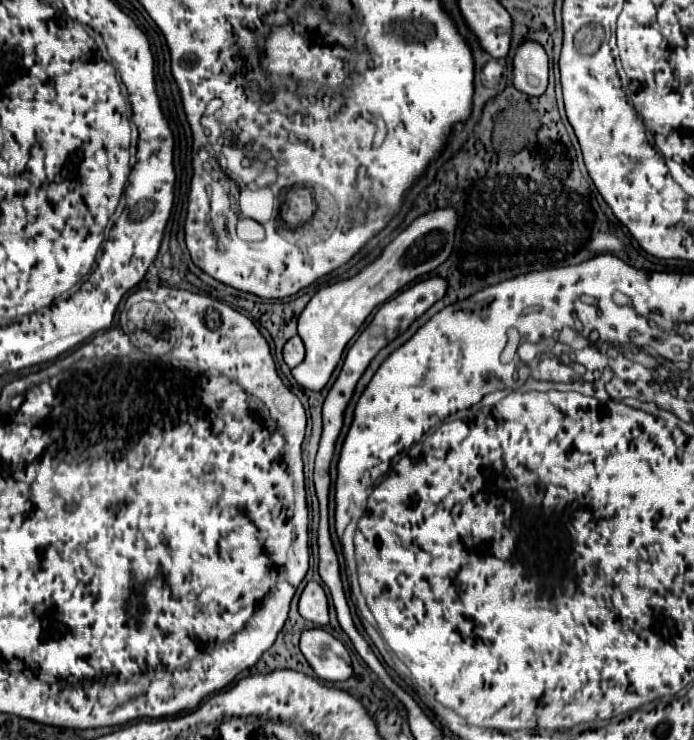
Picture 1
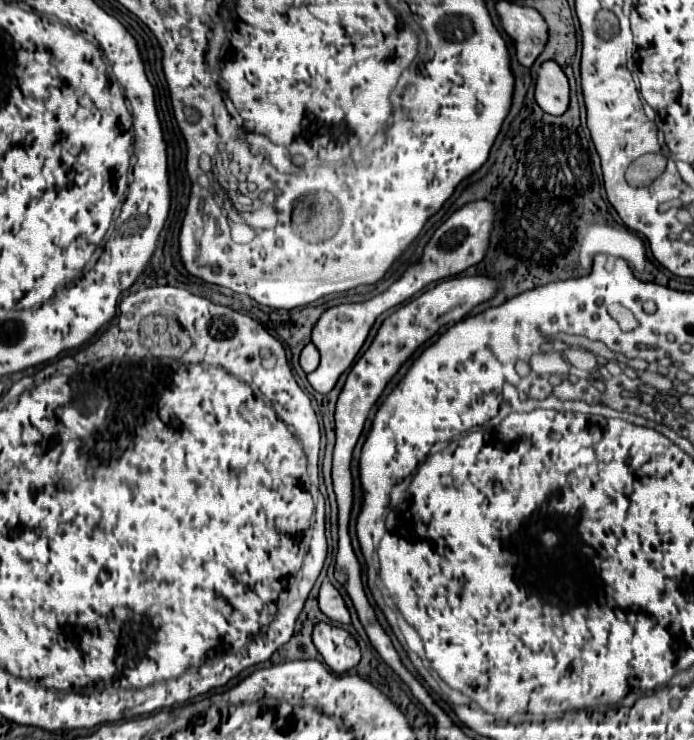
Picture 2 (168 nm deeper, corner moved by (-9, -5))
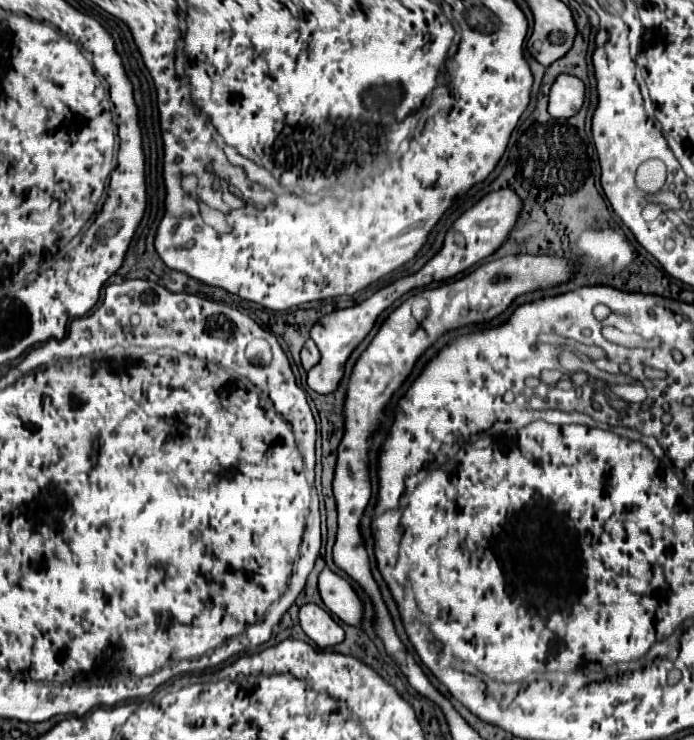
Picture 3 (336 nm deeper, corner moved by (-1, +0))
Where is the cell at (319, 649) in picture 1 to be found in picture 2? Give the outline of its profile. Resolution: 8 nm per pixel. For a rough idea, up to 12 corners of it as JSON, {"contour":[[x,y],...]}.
{"contour":[[326,622],[314,626],[312,642],[338,676],[356,668],[354,638]]}

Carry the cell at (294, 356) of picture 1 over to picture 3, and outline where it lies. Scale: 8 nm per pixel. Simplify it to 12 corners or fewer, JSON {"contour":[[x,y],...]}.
{"contour":[[310,341],[302,349],[304,369],[312,369],[320,361],[316,343]]}

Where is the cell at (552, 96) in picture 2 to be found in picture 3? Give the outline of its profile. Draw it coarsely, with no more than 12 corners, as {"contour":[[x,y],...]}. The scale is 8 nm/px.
{"contour":[[560,75],[550,91],[548,113],[574,117],[586,87],[578,77]]}

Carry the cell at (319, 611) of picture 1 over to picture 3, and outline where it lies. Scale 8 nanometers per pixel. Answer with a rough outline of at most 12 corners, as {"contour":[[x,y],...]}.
{"contour":[[320,573],[324,605],[346,625],[360,627],[364,603],[348,579]]}

